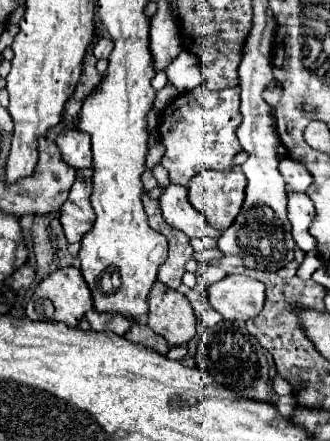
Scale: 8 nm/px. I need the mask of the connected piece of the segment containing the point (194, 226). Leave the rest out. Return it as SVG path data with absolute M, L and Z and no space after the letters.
M170 184L160 198L160 210L170 226L180 228L188 238L220 238L220 230L214 230L204 214L200 214L188 200L184 186Z

